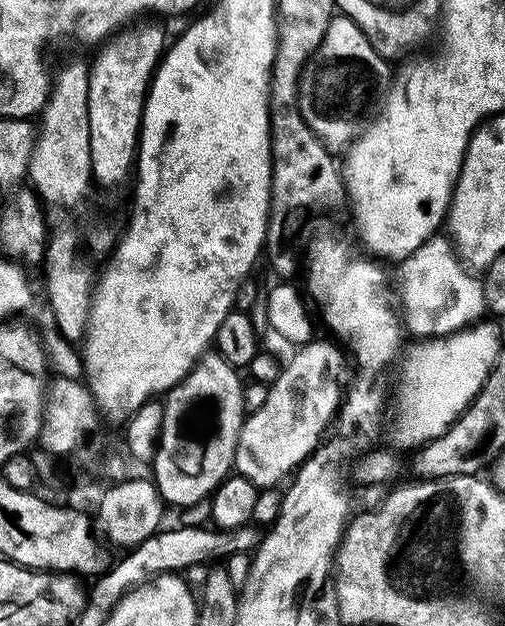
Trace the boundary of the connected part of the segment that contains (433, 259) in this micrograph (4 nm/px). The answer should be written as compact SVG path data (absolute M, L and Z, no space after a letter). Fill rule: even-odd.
M446 235L432 236L417 246L413 254L398 261L396 268L399 268L395 272L395 288L399 291L401 324L415 338L434 338L462 332L482 317L479 315L484 315L487 303L483 297L482 279L464 267ZM414 272L419 272L423 280L415 280Z

